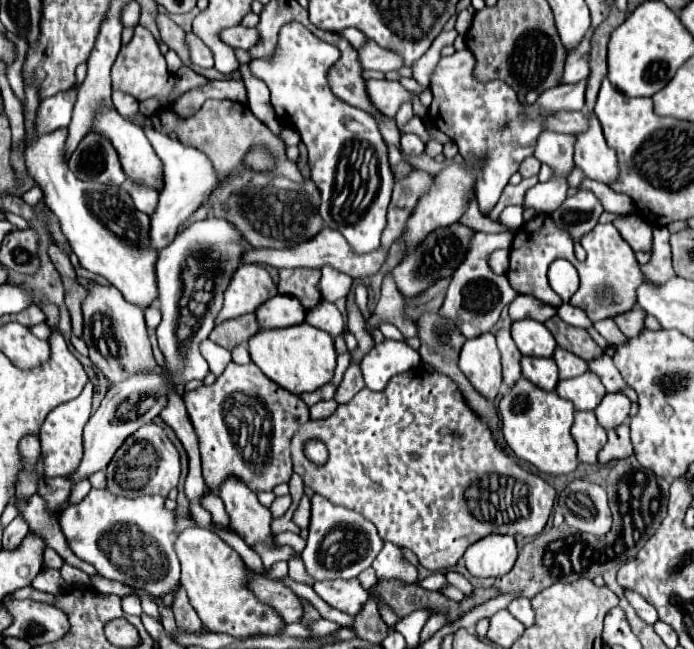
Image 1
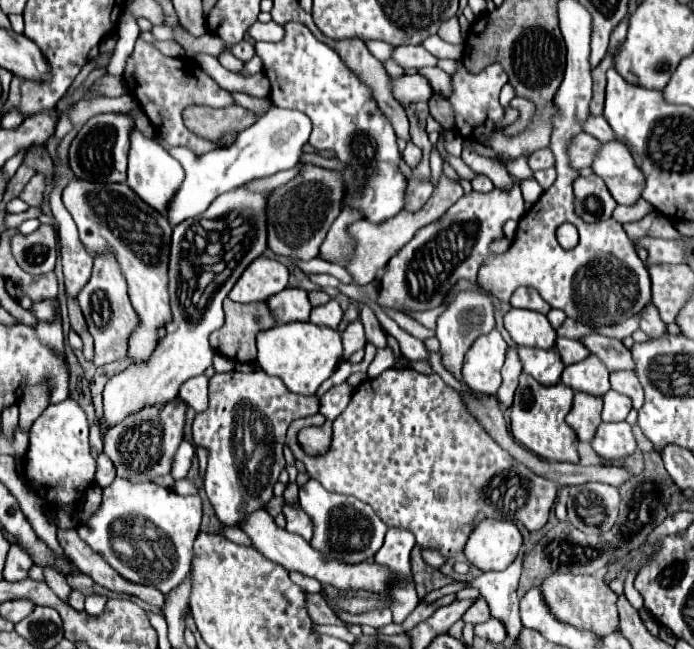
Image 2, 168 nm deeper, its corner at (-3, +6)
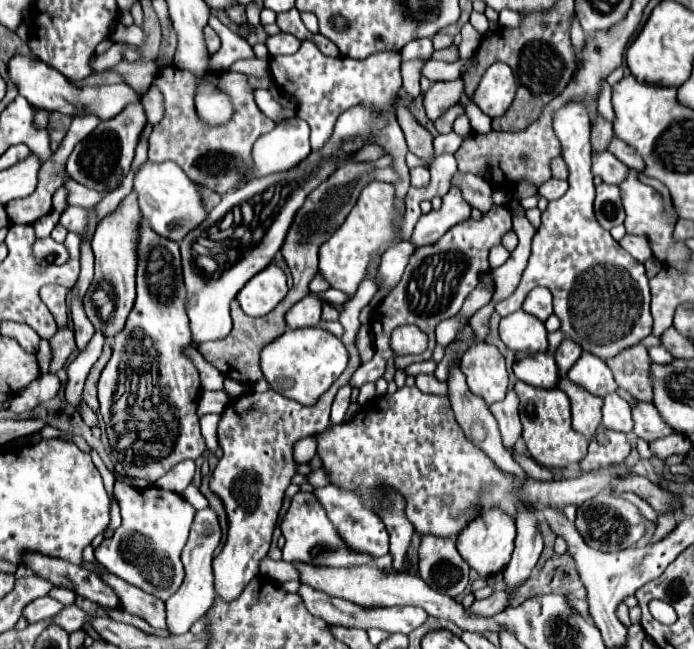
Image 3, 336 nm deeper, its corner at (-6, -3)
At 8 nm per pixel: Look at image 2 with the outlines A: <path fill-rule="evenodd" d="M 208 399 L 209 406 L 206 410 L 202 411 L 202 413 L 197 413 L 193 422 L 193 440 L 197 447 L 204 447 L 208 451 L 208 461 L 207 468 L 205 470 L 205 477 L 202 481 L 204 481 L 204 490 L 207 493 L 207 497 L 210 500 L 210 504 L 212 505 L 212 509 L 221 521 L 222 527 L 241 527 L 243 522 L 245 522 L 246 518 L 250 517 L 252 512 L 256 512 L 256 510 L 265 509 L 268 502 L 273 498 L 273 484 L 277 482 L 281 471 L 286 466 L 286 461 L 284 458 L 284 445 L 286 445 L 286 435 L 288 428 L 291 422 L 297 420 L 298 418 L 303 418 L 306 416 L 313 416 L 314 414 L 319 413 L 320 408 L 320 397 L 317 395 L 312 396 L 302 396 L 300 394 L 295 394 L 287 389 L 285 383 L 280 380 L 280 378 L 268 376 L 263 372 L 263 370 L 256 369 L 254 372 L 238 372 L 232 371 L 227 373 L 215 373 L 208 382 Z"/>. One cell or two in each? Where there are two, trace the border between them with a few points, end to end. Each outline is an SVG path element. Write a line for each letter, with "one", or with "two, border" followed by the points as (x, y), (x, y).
A: one

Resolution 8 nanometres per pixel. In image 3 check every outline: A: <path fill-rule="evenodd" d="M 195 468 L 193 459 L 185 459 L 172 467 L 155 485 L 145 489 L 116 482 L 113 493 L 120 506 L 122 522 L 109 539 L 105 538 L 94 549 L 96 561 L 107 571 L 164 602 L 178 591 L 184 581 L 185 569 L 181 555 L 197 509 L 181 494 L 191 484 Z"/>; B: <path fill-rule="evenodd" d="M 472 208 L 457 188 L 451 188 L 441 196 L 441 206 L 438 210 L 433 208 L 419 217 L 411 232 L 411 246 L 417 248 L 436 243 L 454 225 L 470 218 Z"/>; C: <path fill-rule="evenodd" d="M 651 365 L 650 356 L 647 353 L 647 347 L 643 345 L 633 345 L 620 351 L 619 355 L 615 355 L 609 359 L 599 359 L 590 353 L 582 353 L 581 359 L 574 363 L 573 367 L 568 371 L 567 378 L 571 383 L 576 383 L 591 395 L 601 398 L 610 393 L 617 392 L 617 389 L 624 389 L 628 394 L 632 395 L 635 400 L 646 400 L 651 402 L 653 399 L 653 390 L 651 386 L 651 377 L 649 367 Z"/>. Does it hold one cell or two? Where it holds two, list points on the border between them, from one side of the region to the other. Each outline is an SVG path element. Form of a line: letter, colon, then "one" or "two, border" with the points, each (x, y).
A: two, border (153, 485), (167, 490), (180, 494)
B: one
C: two, border (605, 360), (605, 364), (609, 368), (618, 387)

